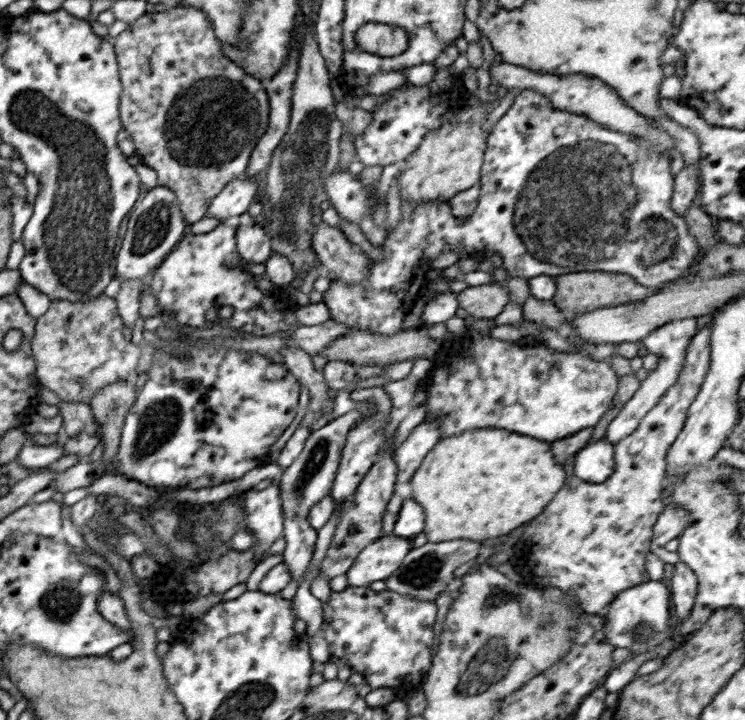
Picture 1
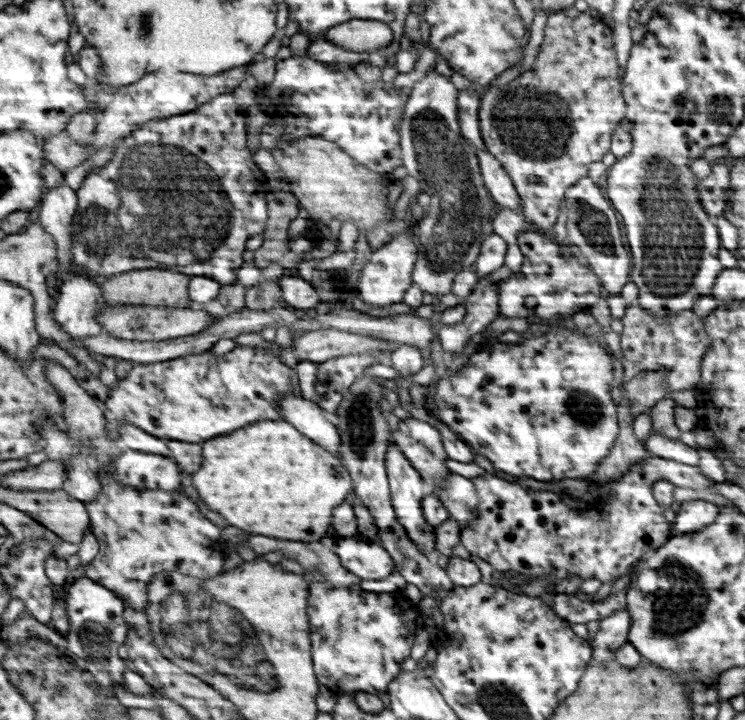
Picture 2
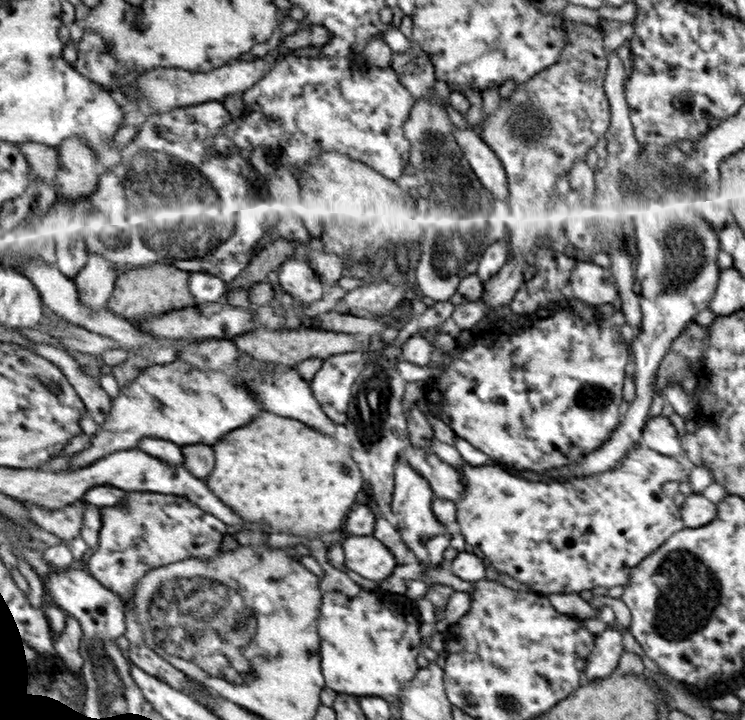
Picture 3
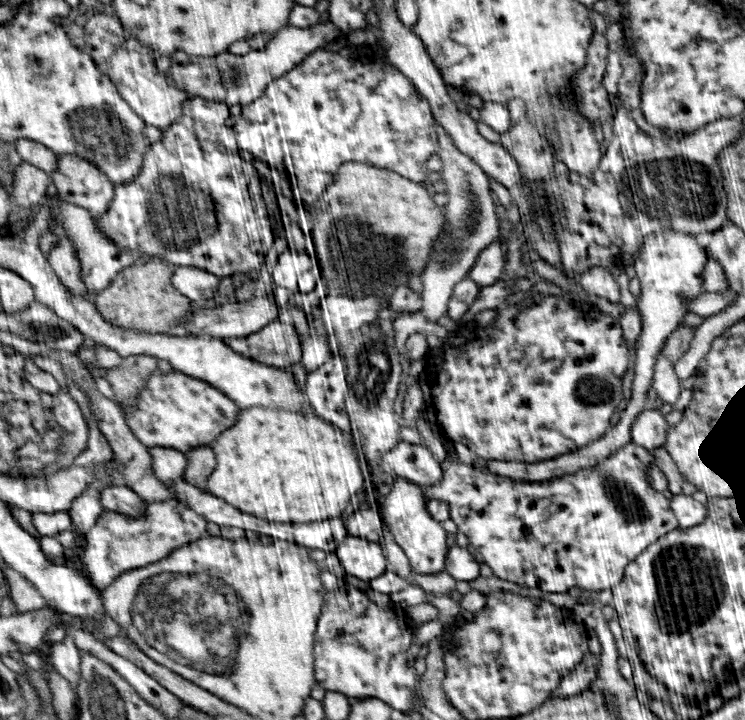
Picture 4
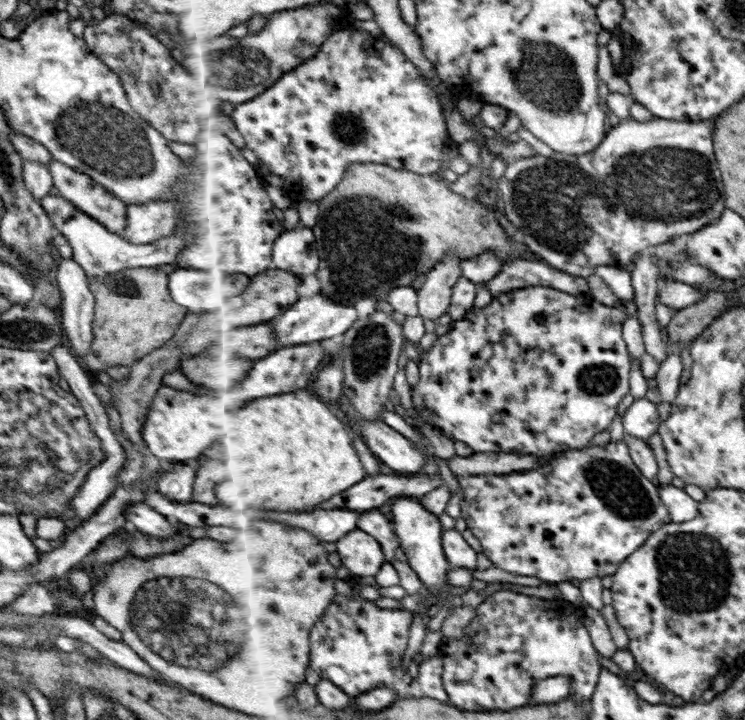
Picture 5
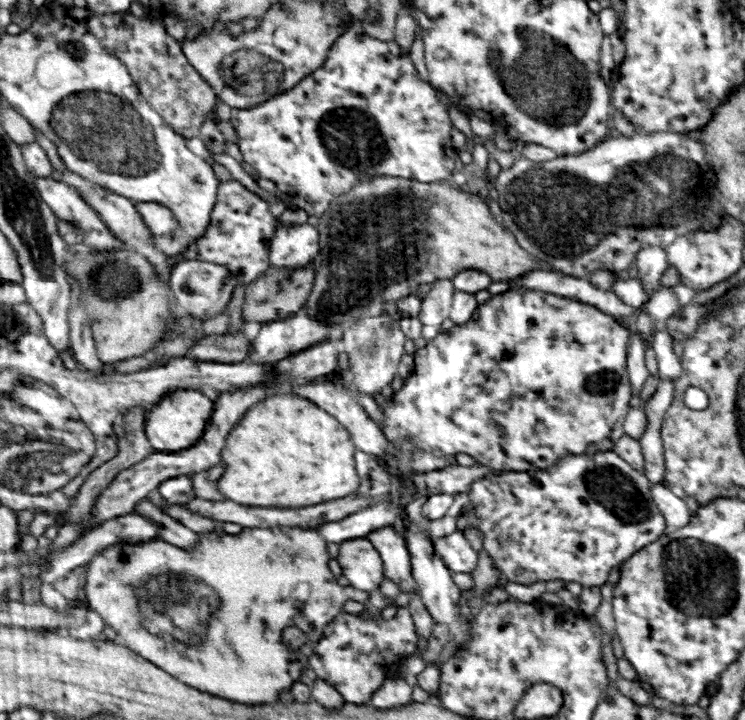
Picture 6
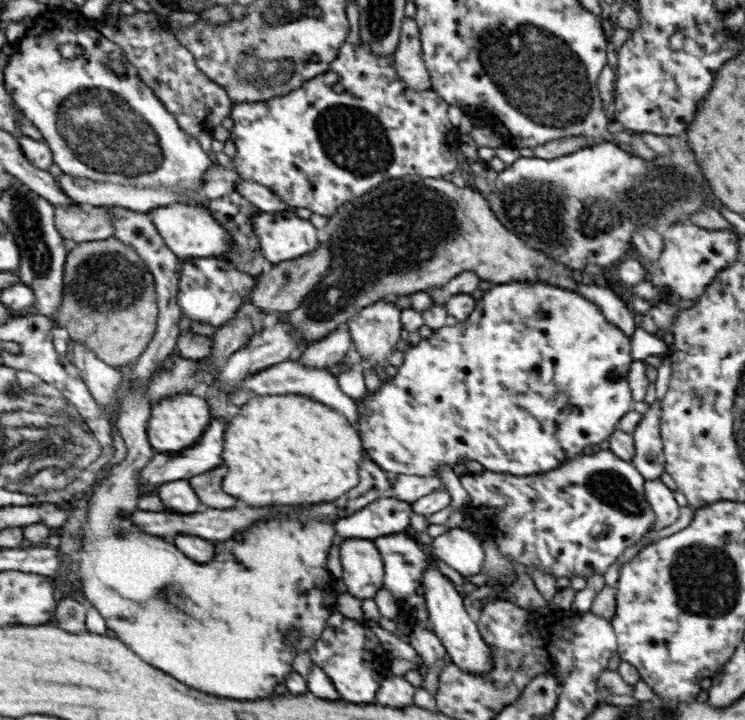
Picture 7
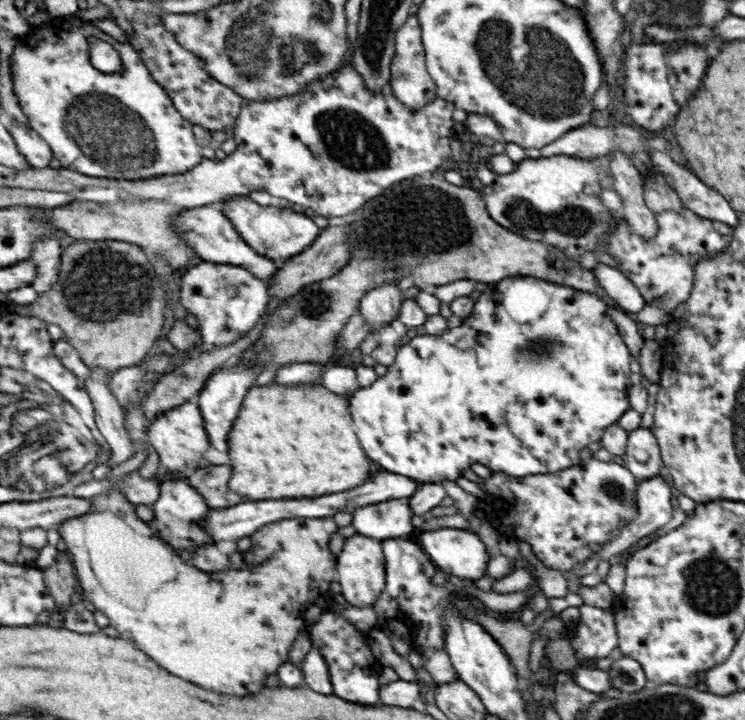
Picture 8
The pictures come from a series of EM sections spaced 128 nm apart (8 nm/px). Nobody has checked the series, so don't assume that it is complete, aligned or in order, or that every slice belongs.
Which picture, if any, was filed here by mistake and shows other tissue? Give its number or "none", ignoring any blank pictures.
none

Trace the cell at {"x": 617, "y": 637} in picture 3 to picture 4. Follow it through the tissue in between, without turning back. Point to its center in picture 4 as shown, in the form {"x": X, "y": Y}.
{"x": 580, "y": 680}

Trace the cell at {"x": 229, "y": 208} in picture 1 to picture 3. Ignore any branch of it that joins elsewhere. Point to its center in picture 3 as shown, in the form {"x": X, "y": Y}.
{"x": 485, "y": 162}

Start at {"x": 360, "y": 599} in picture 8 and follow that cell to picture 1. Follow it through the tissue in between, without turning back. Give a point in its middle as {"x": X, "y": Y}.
{"x": 377, "y": 560}

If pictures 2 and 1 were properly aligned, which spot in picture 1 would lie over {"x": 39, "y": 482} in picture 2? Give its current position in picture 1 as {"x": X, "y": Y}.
{"x": 705, "y": 482}

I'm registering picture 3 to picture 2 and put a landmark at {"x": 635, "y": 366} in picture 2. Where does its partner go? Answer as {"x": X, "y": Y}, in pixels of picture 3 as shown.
{"x": 640, "y": 366}

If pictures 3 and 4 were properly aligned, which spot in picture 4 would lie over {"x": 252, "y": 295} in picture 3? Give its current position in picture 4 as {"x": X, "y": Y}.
{"x": 247, "y": 295}

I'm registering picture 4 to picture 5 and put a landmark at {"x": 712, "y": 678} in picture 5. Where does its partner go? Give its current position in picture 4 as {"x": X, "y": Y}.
{"x": 713, "y": 685}

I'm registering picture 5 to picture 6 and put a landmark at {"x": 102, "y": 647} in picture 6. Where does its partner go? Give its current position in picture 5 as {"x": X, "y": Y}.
{"x": 103, "y": 654}

